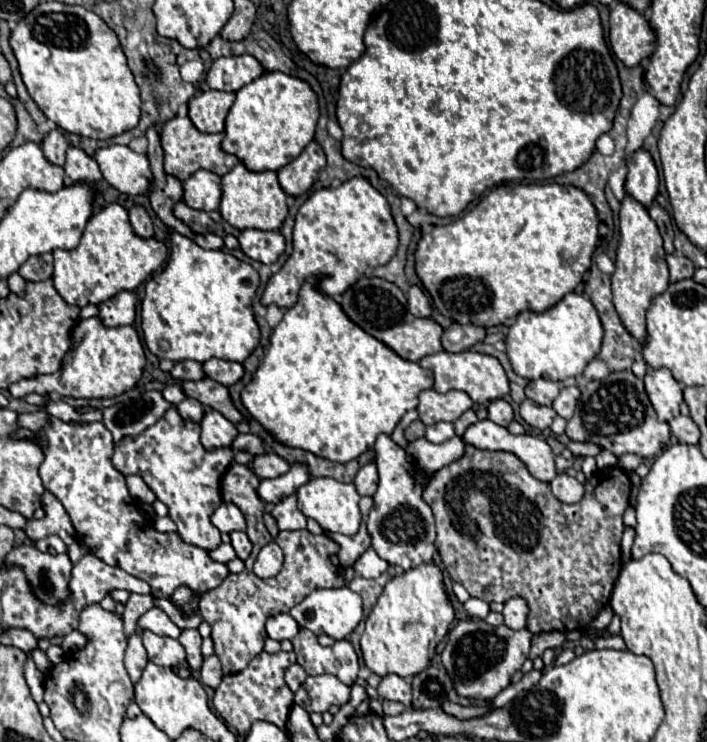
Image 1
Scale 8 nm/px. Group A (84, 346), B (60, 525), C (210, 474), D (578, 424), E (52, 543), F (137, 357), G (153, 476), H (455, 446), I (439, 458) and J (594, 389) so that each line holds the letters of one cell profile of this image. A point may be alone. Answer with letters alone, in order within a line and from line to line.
A F
B
C G
D J
E
H I

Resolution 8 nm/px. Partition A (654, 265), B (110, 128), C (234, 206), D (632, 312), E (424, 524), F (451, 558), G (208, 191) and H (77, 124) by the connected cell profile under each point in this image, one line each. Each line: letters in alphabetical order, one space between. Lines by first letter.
A D
B H
C
E
F
G

